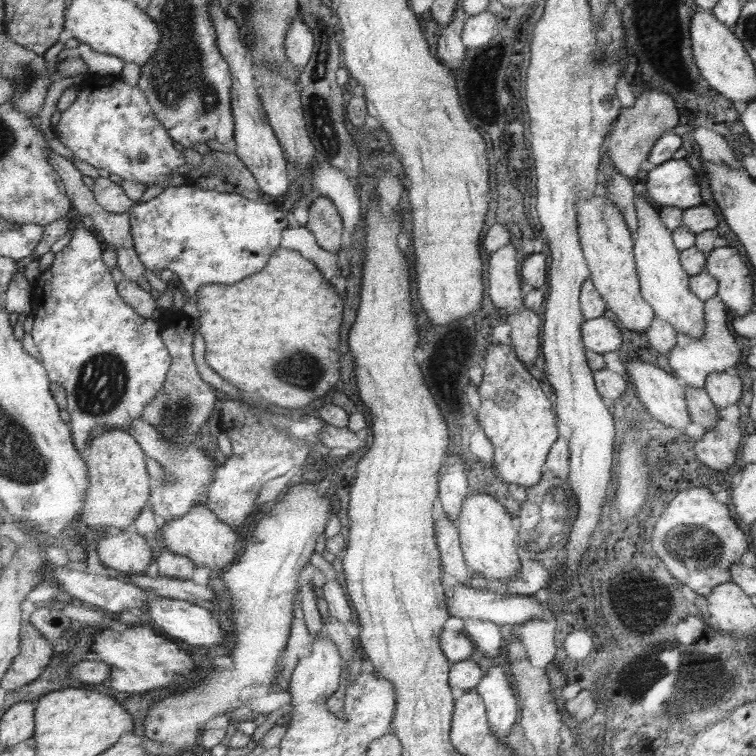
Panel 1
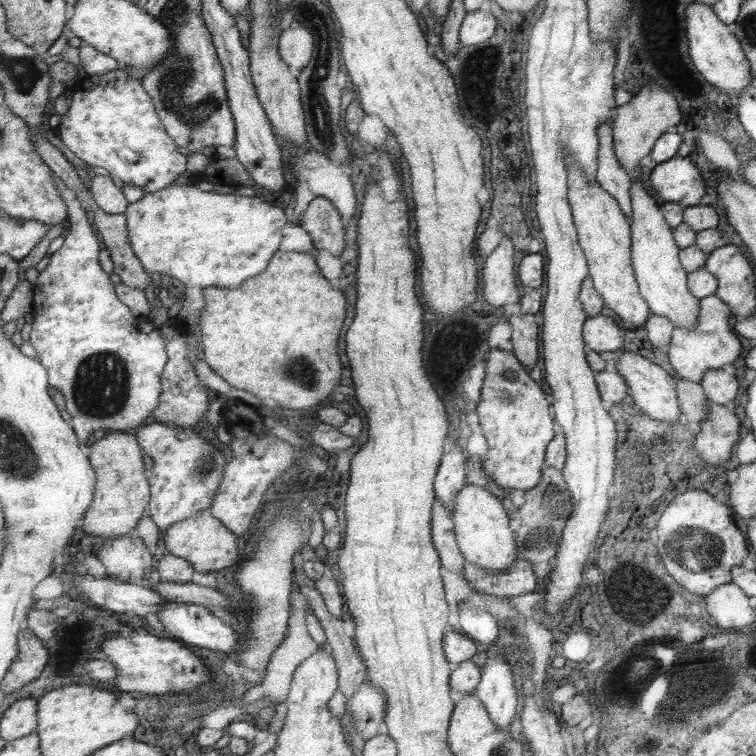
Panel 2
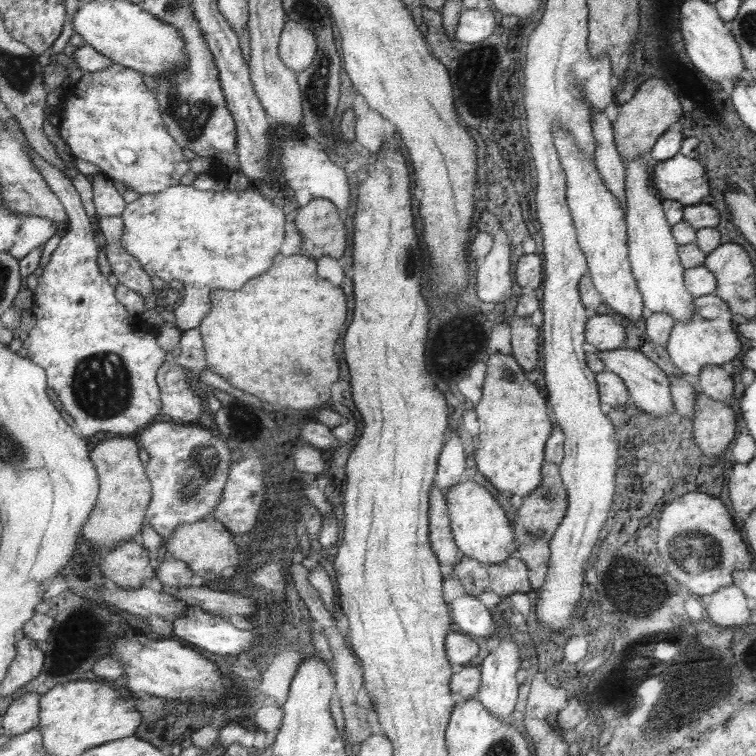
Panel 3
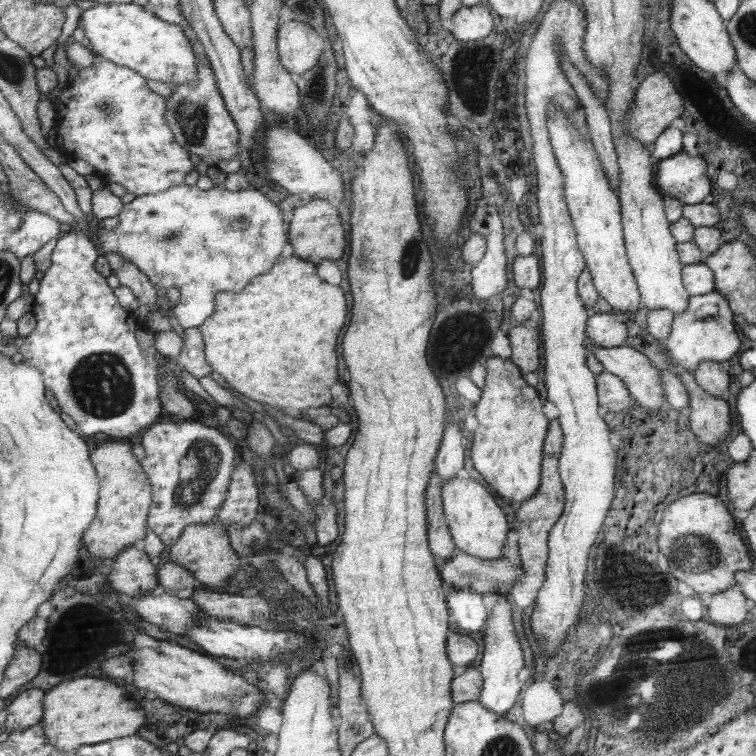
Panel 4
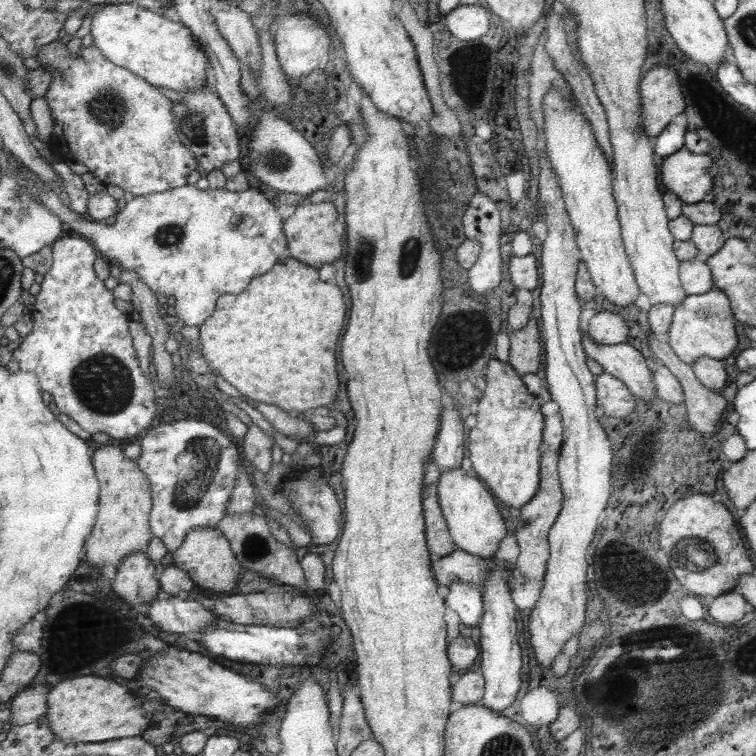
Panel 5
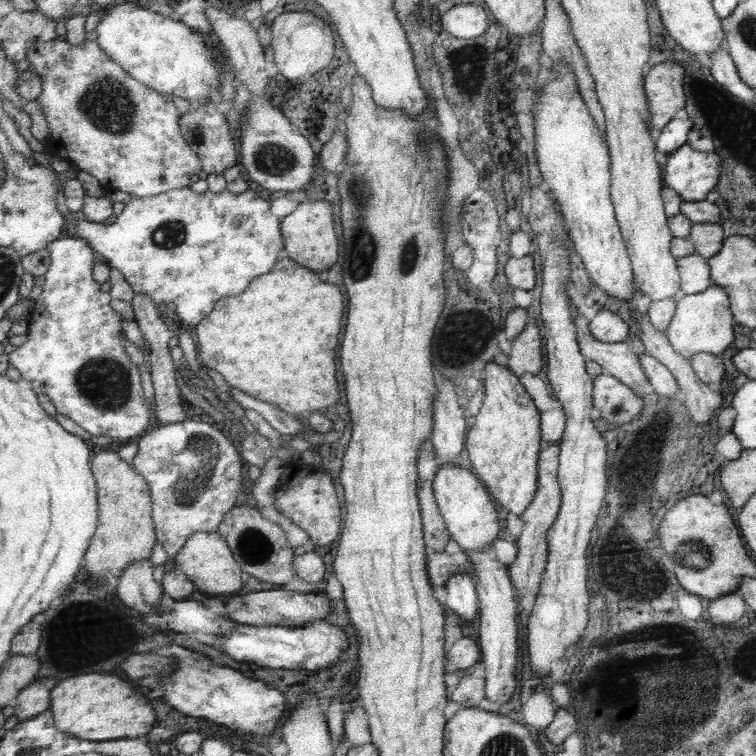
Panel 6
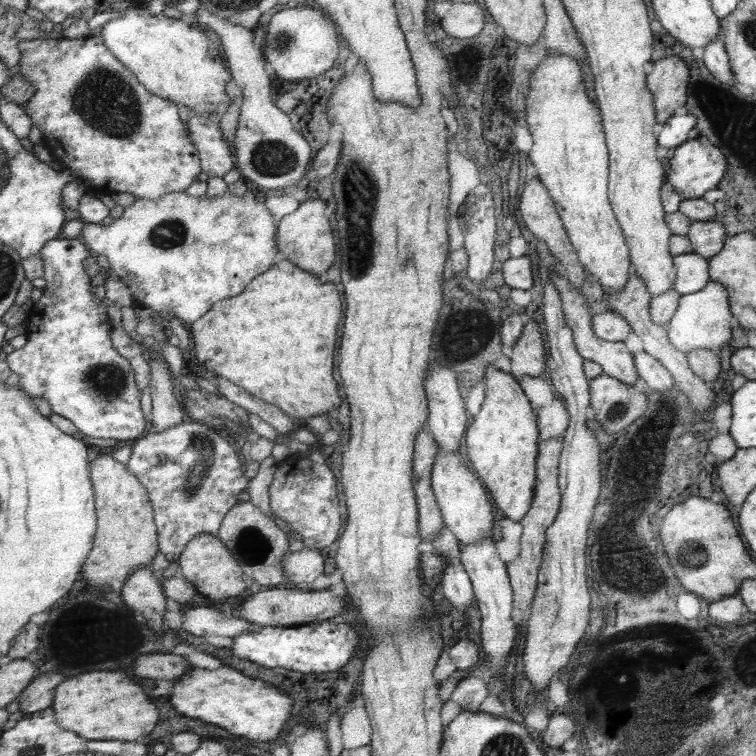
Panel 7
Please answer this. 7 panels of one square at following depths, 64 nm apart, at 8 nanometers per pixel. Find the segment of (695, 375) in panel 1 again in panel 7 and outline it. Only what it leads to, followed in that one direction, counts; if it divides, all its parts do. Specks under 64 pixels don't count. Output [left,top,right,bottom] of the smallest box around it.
[665,280,739,356]

